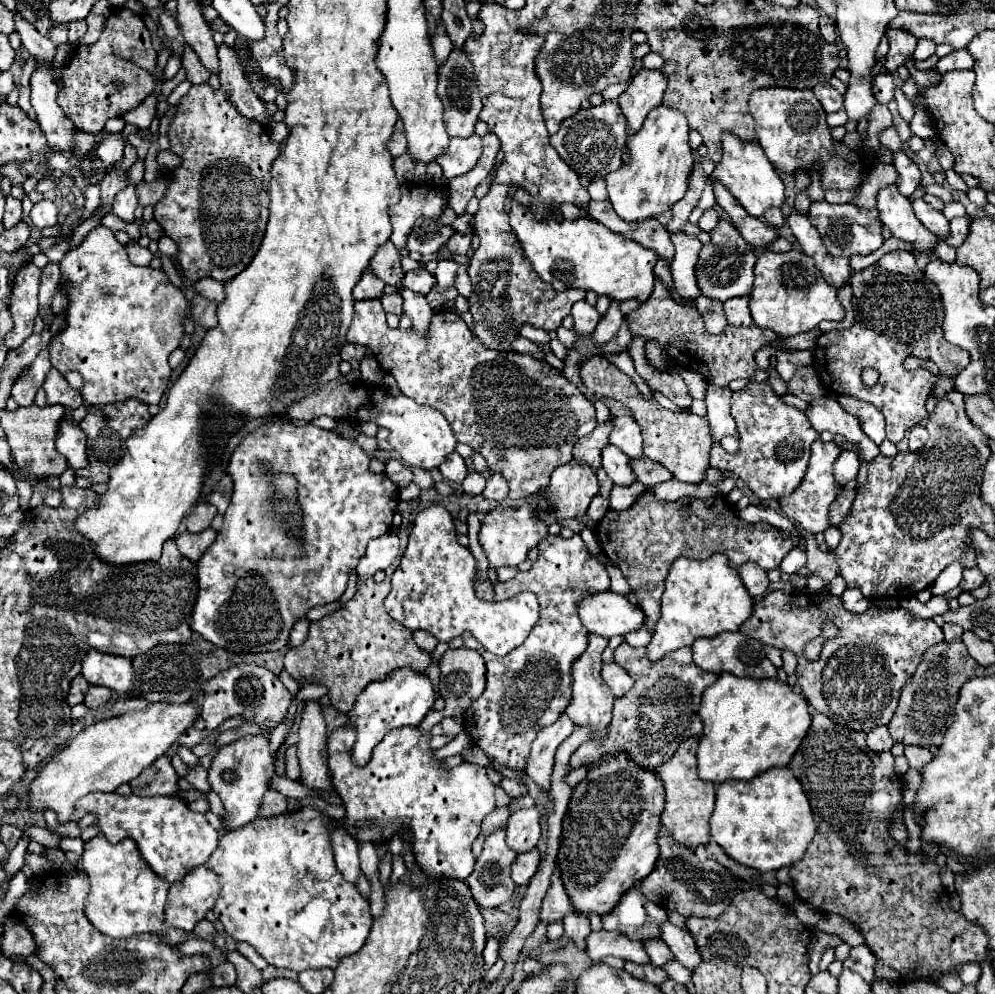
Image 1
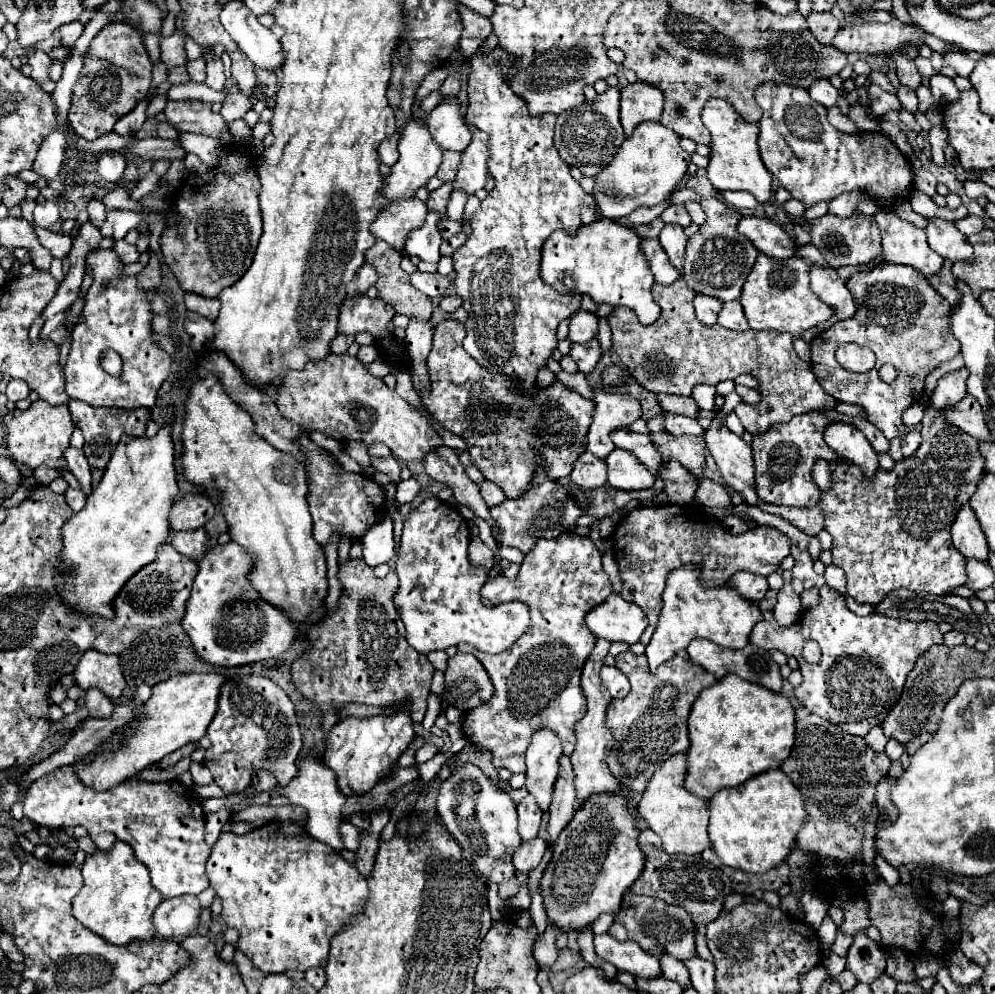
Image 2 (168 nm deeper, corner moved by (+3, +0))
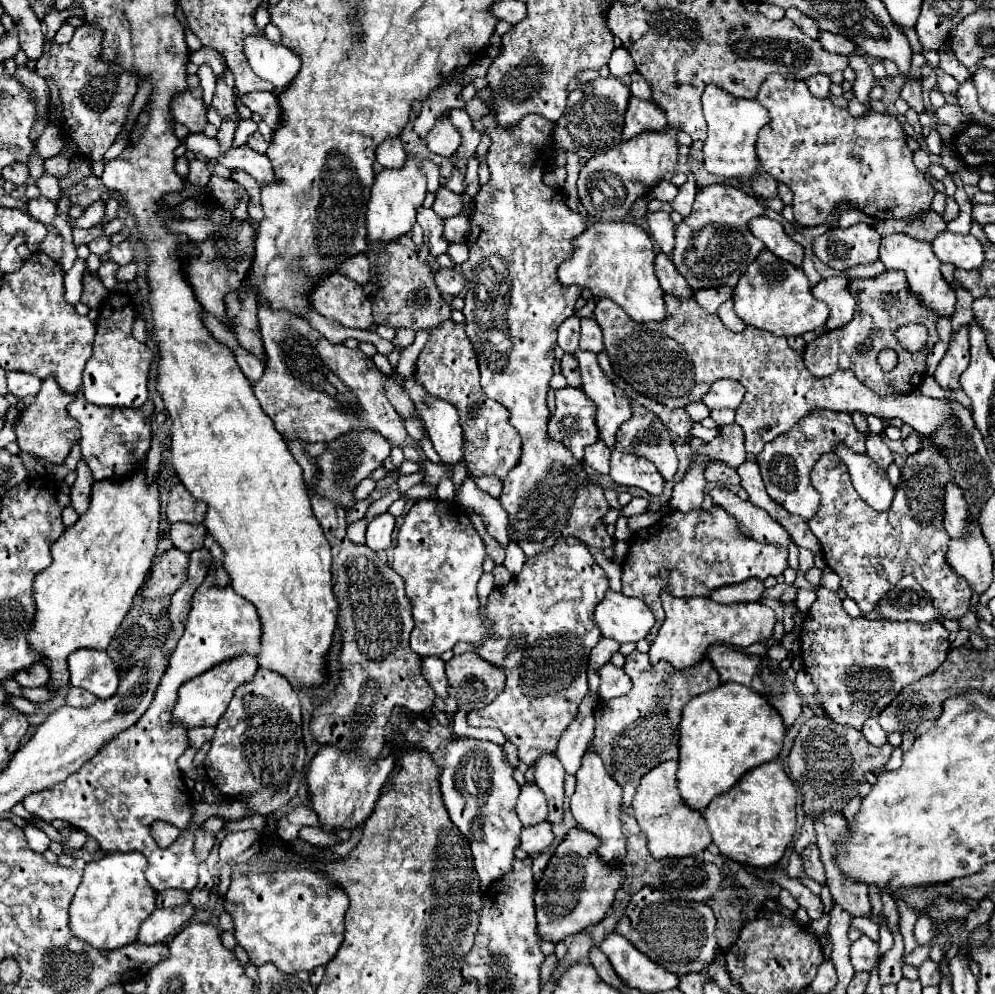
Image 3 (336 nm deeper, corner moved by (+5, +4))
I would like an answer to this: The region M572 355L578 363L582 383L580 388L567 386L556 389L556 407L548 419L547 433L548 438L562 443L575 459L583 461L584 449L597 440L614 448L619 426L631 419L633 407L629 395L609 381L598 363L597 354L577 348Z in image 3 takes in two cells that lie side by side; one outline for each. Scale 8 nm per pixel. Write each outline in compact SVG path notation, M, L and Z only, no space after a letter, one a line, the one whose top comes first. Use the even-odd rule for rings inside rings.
M577 348L577 351L572 353L572 355L578 363L581 375L582 383L580 389L585 392L585 396L596 407L595 425L599 432L598 440L603 441L603 444L607 445L607 447L614 448L615 435L619 430L619 426L629 421L633 414L632 399L629 398L625 391L622 391L616 384L609 381L609 378L607 378L598 363L597 354Z
M577 387L555 391L556 407L548 419L548 438L558 441L573 457L583 461L584 449L595 444L599 432L595 425L596 407Z

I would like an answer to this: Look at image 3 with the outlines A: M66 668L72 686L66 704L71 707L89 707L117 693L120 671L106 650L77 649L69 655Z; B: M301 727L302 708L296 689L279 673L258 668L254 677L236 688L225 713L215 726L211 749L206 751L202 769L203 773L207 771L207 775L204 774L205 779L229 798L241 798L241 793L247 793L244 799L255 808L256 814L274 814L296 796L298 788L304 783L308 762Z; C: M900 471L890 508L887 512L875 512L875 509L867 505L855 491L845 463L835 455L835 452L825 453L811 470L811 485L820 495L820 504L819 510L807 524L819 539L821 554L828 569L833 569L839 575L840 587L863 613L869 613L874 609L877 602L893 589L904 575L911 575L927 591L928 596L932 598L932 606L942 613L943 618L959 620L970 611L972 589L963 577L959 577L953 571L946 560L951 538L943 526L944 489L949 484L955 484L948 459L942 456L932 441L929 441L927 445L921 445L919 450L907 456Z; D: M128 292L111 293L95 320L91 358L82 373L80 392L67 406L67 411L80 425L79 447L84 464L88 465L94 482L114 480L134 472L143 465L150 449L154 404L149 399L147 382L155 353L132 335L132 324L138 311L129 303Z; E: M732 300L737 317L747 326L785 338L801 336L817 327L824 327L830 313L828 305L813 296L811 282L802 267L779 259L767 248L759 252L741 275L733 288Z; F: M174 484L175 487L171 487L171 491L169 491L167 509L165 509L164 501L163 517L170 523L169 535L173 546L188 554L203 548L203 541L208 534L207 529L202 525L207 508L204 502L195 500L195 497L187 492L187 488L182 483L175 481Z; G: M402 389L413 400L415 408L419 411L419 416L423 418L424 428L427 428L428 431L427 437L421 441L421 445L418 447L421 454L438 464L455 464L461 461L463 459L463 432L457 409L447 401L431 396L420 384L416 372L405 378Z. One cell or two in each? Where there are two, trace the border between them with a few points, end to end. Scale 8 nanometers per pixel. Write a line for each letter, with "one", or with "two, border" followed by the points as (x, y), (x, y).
A: two, border (72, 687), (86, 688), (98, 699)
B: one
C: one
D: two, border (80, 391), (93, 404), (111, 407), (141, 406), (149, 400)
E: one
F: two, border (170, 524), (174, 522), (201, 524)
G: two, border (428, 435), (434, 450), (442, 462)

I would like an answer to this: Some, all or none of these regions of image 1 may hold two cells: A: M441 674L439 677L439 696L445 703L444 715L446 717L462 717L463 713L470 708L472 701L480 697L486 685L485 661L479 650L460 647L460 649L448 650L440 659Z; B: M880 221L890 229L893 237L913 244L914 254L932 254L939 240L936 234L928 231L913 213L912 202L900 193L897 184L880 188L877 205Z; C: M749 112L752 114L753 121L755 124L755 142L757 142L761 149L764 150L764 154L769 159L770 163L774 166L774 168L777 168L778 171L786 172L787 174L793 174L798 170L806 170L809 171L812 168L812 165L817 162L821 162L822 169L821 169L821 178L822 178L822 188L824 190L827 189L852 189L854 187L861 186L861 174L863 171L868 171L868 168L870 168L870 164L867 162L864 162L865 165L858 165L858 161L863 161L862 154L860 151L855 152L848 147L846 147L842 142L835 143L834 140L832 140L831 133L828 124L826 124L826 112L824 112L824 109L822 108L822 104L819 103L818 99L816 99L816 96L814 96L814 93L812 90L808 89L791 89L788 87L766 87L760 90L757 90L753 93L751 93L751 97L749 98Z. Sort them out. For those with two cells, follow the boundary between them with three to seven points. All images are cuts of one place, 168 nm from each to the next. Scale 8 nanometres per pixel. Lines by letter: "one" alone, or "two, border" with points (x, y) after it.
A: one
B: one
C: one

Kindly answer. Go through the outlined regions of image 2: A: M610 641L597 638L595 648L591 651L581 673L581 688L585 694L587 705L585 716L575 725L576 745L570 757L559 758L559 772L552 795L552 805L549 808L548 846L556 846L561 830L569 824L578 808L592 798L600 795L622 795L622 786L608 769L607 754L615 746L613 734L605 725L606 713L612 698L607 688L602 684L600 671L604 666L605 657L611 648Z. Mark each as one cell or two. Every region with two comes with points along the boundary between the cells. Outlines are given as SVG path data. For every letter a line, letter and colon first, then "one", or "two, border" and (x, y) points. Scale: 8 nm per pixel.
A: two, border (570, 757), (569, 760), (573, 770), (573, 787), (575, 789), (575, 806), (577, 808)

